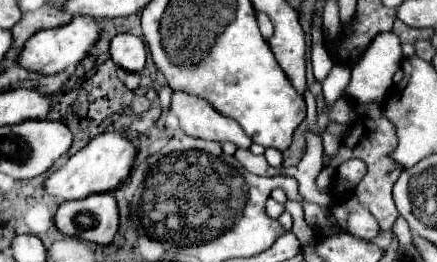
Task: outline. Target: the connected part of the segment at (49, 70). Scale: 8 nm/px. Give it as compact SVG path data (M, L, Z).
M75 16L69 24L59 26L55 30L41 30L39 34L31 36L27 40L27 46L23 48L19 62L23 68L39 72L39 74L55 74L55 72L63 72L67 68L77 66L93 48L95 40L99 40L101 36L101 24L95 18L87 18L87 16Z

